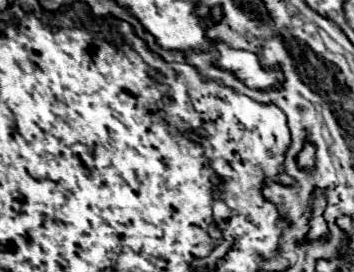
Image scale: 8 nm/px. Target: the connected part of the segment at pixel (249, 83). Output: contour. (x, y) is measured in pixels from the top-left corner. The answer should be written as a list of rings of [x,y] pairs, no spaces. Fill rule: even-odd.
[[[225,50],[219,52],[215,66],[235,74],[237,80],[241,80],[247,88],[253,90],[271,90],[271,86],[275,86],[279,90],[284,77],[279,66],[267,68],[259,62],[259,54],[255,52],[241,52],[241,50]]]

